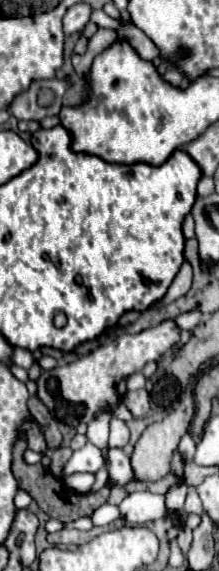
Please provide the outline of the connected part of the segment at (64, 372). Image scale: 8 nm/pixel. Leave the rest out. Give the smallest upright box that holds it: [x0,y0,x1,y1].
[37,321,179,427]

